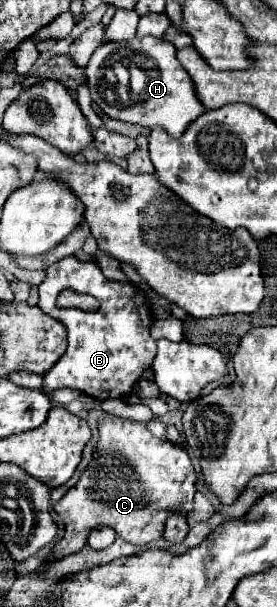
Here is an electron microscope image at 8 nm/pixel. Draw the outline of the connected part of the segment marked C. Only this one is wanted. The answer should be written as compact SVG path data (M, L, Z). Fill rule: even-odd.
M109 415L103 417L93 461L55 505L55 511L65 523L65 535L55 543L49 559L79 551L87 541L87 531L95 525L113 527L119 537L133 545L159 539L171 511L189 513L193 509L195 481L197 475L185 449L167 439L151 437L151 431L143 423Z

